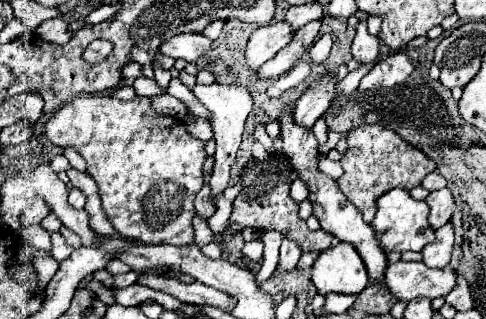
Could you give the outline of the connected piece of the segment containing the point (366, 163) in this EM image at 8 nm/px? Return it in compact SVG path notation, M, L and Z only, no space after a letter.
M360 126L346 134L348 150L342 156L342 168L344 174L336 180L344 196L362 212L364 222L372 222L376 214L376 200L380 194L392 190L392 188L404 188L412 190L414 186L420 186L424 176L430 174L436 168L436 162L424 156L418 148L412 148L406 144L396 132L384 128L384 126Z

